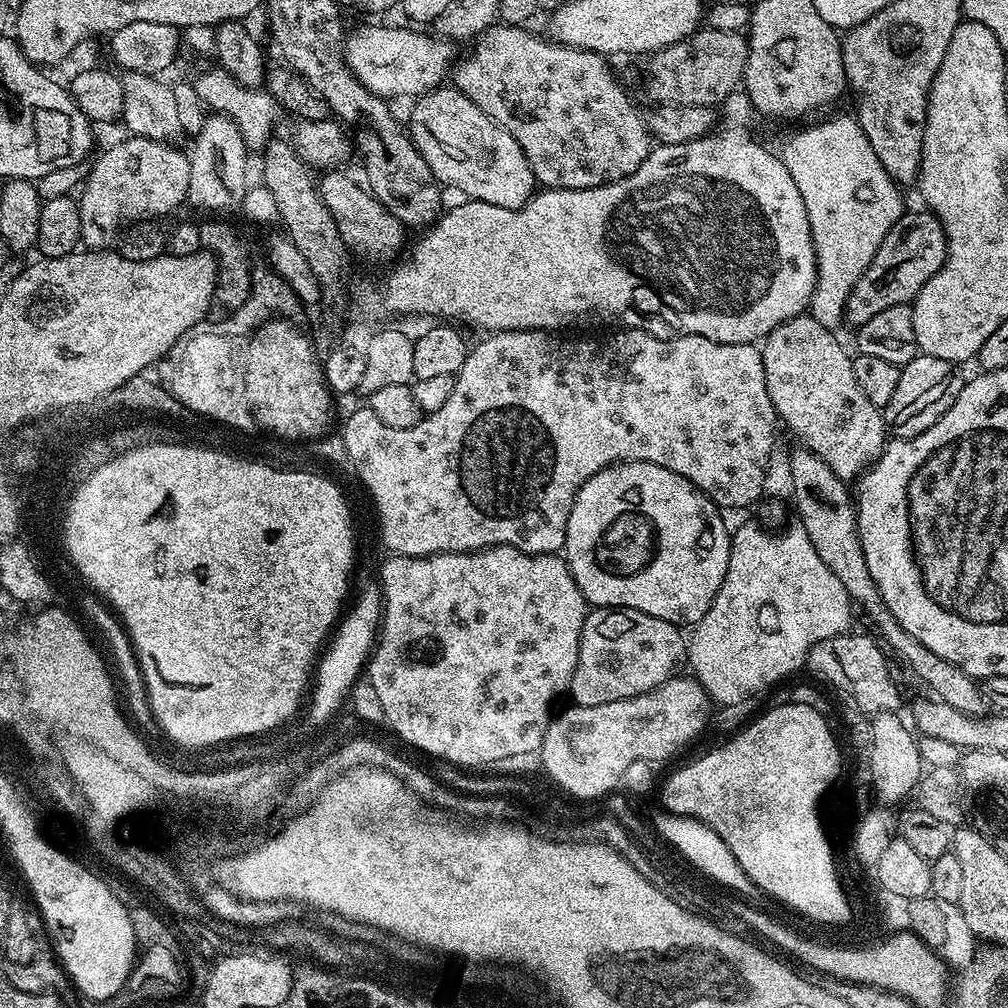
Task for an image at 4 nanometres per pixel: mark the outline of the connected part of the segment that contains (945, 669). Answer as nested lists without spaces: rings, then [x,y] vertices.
[[[796,446],[796,449],[789,454],[788,472],[792,475],[792,500],[796,503],[795,519],[806,530],[810,542],[814,542],[814,550],[818,550],[818,558],[822,558],[822,562],[826,562],[826,566],[834,570],[838,582],[846,586],[848,597],[859,607],[861,604],[865,614],[876,623],[881,636],[879,639],[889,649],[892,647],[912,667],[913,674],[932,691],[929,693],[935,699],[954,706],[954,710],[962,710],[968,716],[983,717],[989,711],[990,705],[984,699],[981,685],[958,666],[946,662],[946,658],[938,658],[934,650],[926,650],[926,646],[922,646],[918,638],[906,634],[906,630],[898,626],[898,622],[882,602],[874,586],[874,578],[870,578],[870,570],[866,570],[860,531],[856,529],[856,508],[853,497],[852,500],[848,497],[849,485],[839,480],[834,470],[830,470],[830,466],[826,466],[826,462],[818,458],[818,454],[803,446]]]

